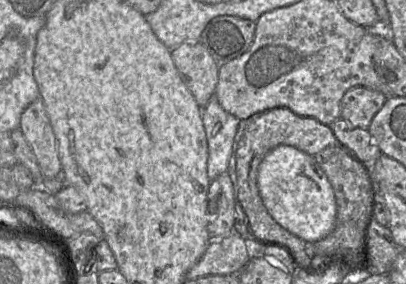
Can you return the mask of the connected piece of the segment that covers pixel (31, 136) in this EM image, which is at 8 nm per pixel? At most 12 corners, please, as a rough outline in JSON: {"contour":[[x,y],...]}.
{"contour":[[41,96],[20,129],[43,176],[61,176],[57,140]]}

